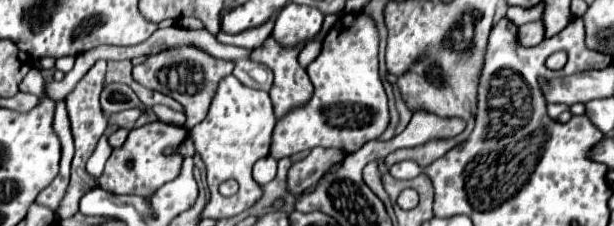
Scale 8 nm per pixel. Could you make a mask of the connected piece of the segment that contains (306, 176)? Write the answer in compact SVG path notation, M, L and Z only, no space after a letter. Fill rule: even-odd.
M315 147L305 159L297 161L295 167L287 173L287 191L291 195L303 195L309 187L313 187L333 165L341 163L345 153L339 149L321 149Z

